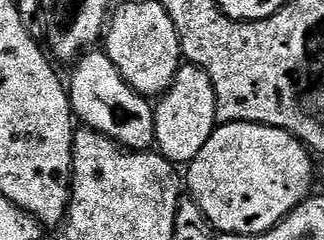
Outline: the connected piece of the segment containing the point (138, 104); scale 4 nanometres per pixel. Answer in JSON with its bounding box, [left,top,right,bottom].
[69,51,155,151]

